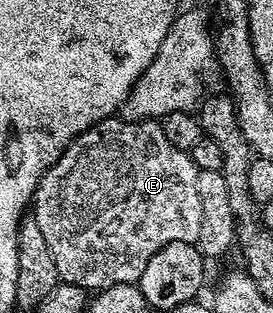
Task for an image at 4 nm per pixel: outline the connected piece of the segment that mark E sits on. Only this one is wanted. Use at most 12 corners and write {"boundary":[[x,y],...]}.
{"boundary":[[112,118],[43,174],[60,281],[138,284],[201,234],[199,167]]}

